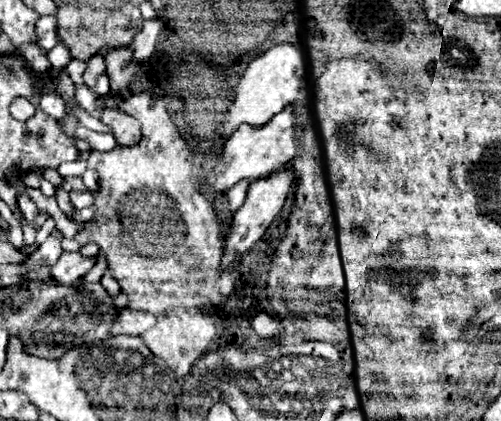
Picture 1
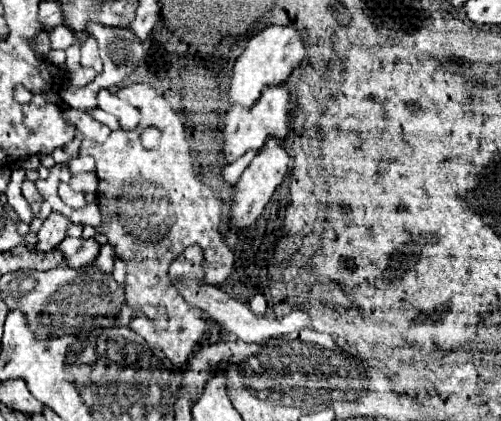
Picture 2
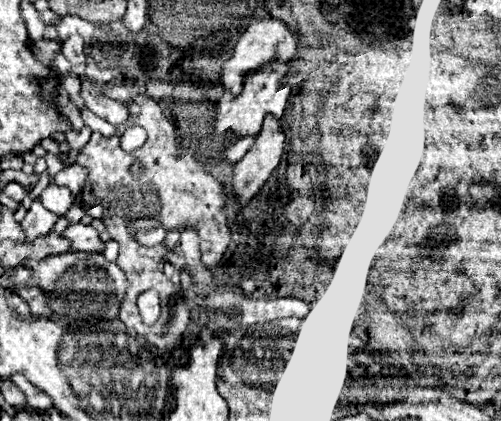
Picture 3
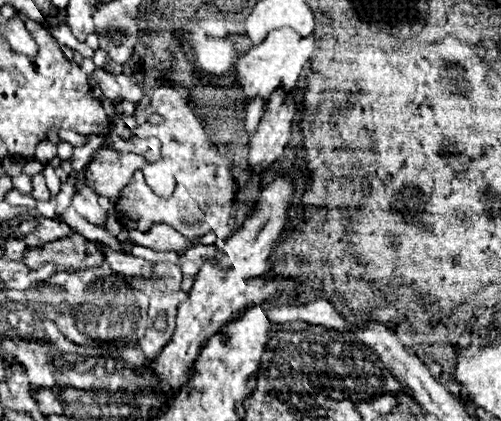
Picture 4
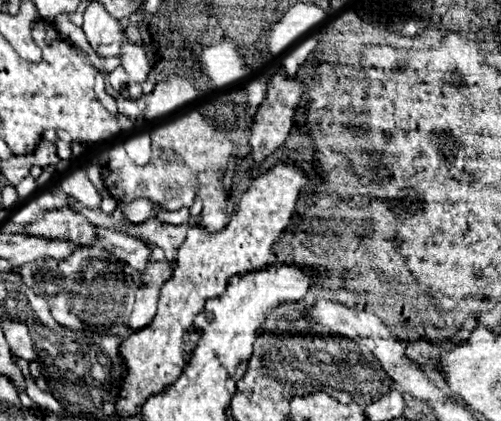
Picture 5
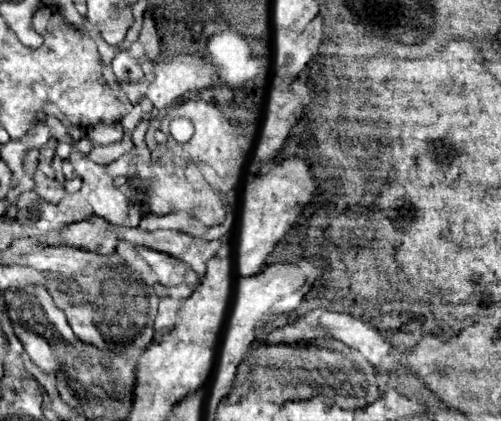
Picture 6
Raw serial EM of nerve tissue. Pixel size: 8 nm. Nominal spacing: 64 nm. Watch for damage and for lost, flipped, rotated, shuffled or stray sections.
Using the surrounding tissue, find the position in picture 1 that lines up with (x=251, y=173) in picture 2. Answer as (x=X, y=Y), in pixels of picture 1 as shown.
(x=260, y=182)

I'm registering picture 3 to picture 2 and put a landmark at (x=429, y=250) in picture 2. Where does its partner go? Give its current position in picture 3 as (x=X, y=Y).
(x=451, y=250)

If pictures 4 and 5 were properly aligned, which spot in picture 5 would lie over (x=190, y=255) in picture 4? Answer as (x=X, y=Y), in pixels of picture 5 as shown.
(x=173, y=232)

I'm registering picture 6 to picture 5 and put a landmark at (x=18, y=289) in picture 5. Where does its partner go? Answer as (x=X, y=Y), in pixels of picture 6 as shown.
(x=32, y=299)

